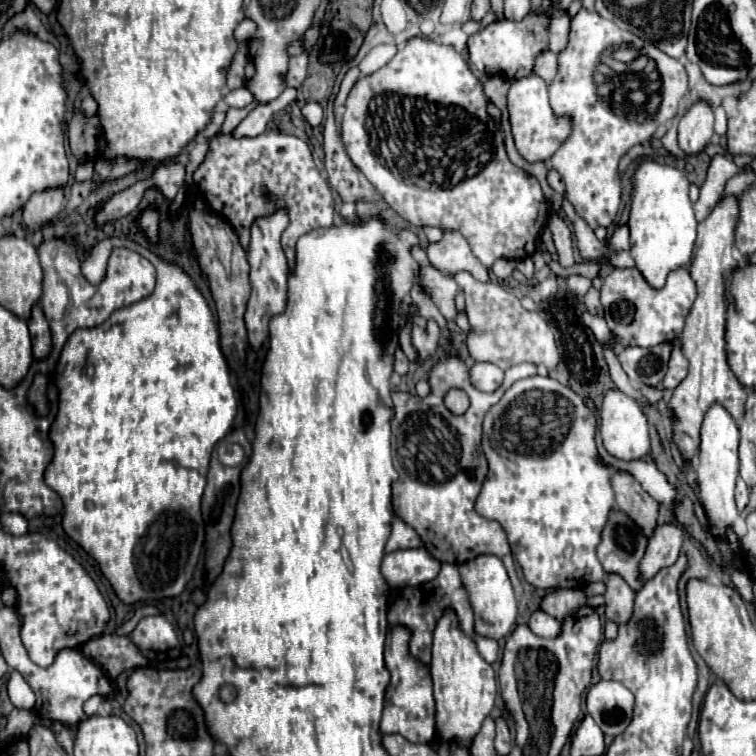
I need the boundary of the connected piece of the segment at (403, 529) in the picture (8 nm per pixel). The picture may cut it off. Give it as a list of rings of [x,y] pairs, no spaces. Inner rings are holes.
[[[395,517],[391,523],[391,537],[385,545],[385,553],[393,553],[397,549],[417,549],[421,545],[423,543],[421,543],[419,535],[405,521]]]

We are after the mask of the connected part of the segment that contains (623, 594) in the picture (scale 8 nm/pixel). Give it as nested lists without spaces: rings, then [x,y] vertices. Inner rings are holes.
[[[607,575],[605,583],[607,583],[607,591],[603,595],[605,597],[605,615],[609,621],[613,621],[617,625],[625,625],[633,613],[635,593],[619,575]]]

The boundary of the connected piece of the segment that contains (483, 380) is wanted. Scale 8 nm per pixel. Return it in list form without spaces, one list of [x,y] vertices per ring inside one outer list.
[[[475,363],[469,373],[471,383],[479,391],[495,391],[503,383],[503,371],[493,363]]]

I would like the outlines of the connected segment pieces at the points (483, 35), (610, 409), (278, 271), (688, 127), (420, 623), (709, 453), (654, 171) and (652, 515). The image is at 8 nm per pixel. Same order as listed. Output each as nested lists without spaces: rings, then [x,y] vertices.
[[[537,11],[533,15],[527,15],[523,21],[509,21],[499,19],[491,25],[487,25],[481,33],[475,33],[467,41],[469,49],[469,61],[475,65],[479,73],[501,73],[509,81],[527,77],[533,73],[535,57],[547,49],[547,17],[543,11]]]
[[[609,389],[603,397],[603,407],[599,415],[601,415],[601,441],[609,455],[621,461],[635,461],[649,453],[649,423],[637,401],[633,401],[619,389]]]
[[[279,207],[271,215],[257,217],[255,223],[251,225],[251,243],[247,249],[247,259],[251,265],[251,299],[247,303],[247,313],[245,313],[245,325],[249,333],[249,345],[253,349],[259,349],[263,341],[267,339],[267,325],[273,315],[283,313],[287,305],[287,257],[281,249],[281,233],[289,225],[289,213],[287,209]]]
[[[699,99],[679,121],[679,147],[687,155],[705,149],[713,137],[713,109],[705,99]]]
[[[443,565],[439,575],[427,583],[427,585],[421,585],[421,587],[415,587],[415,589],[405,589],[403,595],[401,595],[405,601],[407,601],[407,607],[409,611],[397,615],[397,621],[407,625],[413,633],[413,639],[411,639],[411,655],[421,659],[425,665],[429,665],[431,661],[431,637],[433,637],[433,629],[435,629],[435,621],[441,617],[441,613],[447,609],[447,607],[453,607],[457,611],[457,617],[459,617],[459,625],[461,629],[477,643],[477,649],[481,653],[481,657],[487,661],[487,663],[495,663],[497,661],[497,655],[499,655],[499,645],[495,639],[487,639],[487,637],[481,637],[473,631],[473,611],[471,611],[471,605],[469,605],[469,599],[467,599],[467,593],[463,589],[463,583],[461,583],[461,577],[459,577],[459,571],[455,565]]]
[[[713,403],[705,413],[705,421],[701,427],[701,453],[699,453],[699,467],[697,467],[697,481],[699,481],[699,497],[705,505],[707,519],[711,523],[711,533],[725,537],[725,529],[735,523],[739,511],[735,507],[735,481],[739,477],[739,441],[741,431],[731,417],[731,413],[721,405]]]
[[[641,159],[633,175],[631,213],[627,225],[631,231],[631,255],[637,269],[651,287],[663,287],[669,271],[691,261],[691,251],[695,247],[697,219],[693,215],[685,171],[669,163],[659,163],[657,159]]]
[[[617,473],[613,477],[613,491],[617,509],[627,513],[627,517],[631,517],[635,525],[643,529],[645,537],[651,537],[657,527],[659,503],[641,489],[631,473]]]

